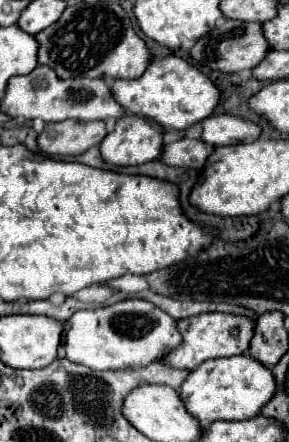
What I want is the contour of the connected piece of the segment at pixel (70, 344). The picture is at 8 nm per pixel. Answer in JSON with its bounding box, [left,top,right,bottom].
[61,299,181,371]

